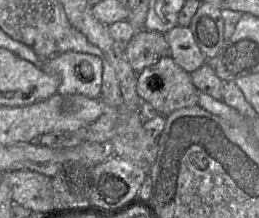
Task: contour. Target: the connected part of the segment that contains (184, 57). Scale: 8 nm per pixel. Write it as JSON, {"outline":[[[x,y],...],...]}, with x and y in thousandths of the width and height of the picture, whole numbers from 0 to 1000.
{"outline":[[[680,119],[637,151],[653,257],[722,335],[737,339],[799,284],[730,124]]]}

